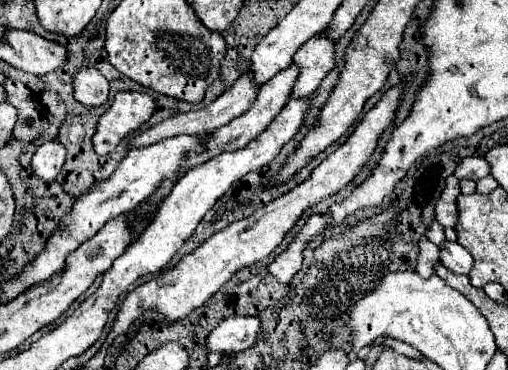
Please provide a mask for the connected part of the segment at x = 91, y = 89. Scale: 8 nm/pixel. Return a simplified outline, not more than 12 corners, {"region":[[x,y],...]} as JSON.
{"region":[[93,66],[75,74],[73,96],[87,108],[107,102],[109,84]]}

